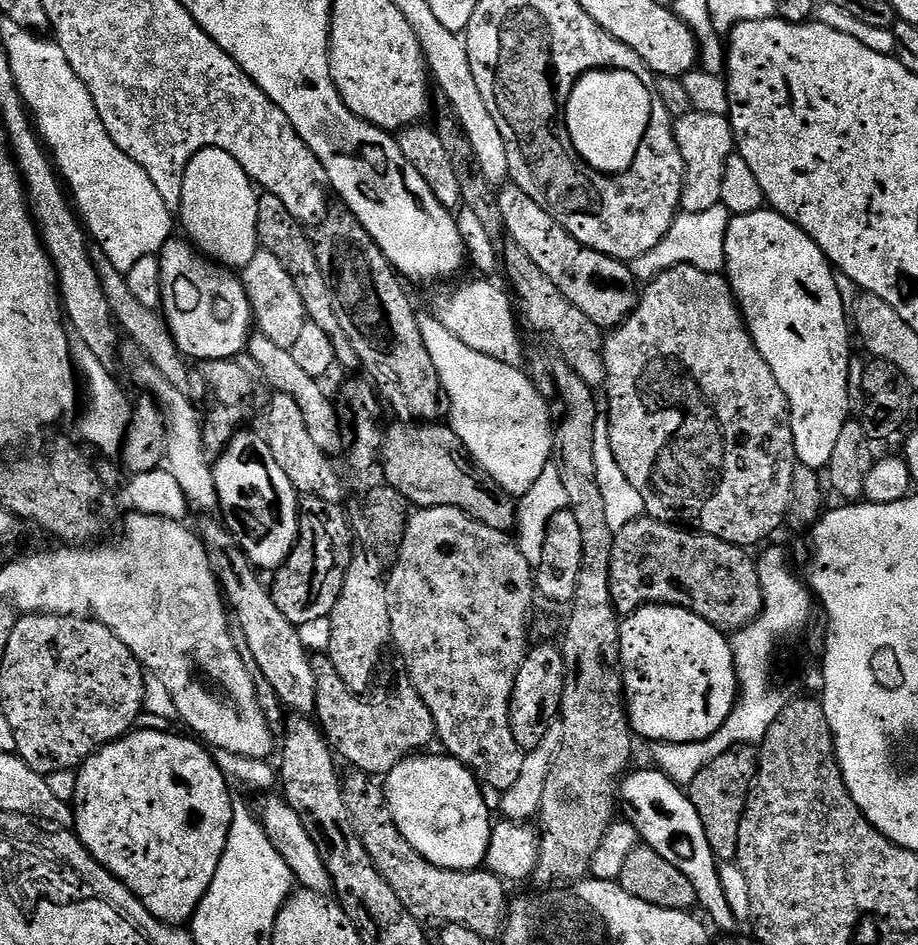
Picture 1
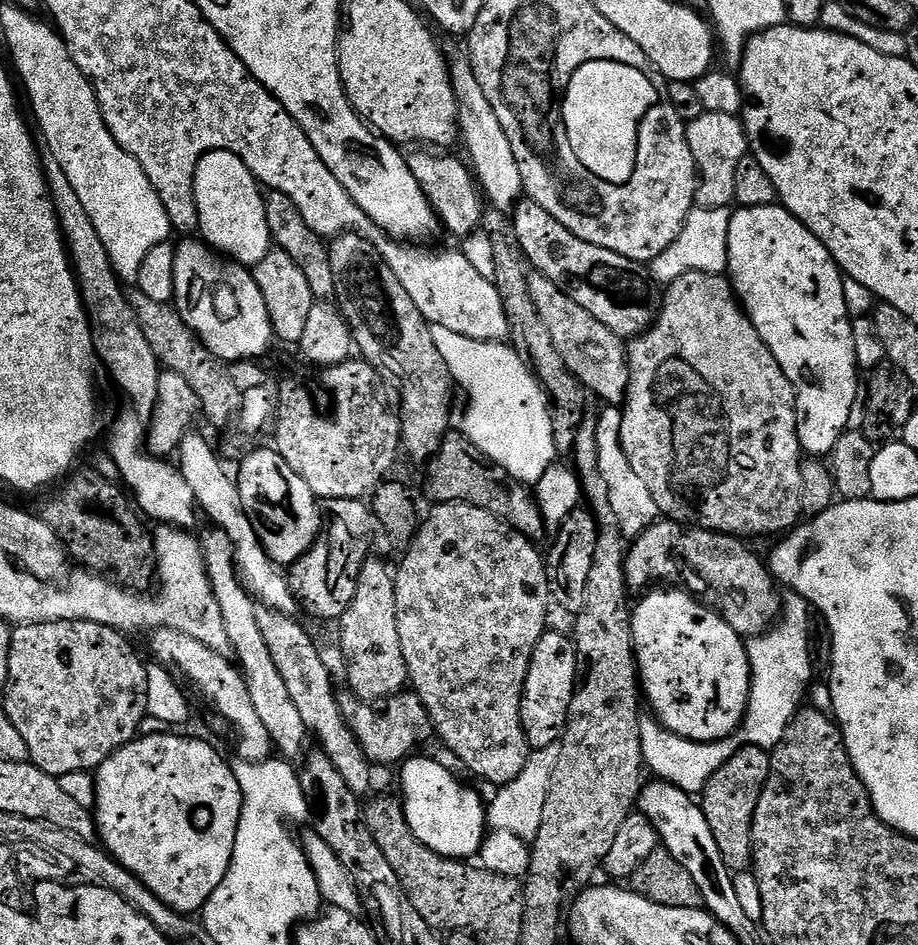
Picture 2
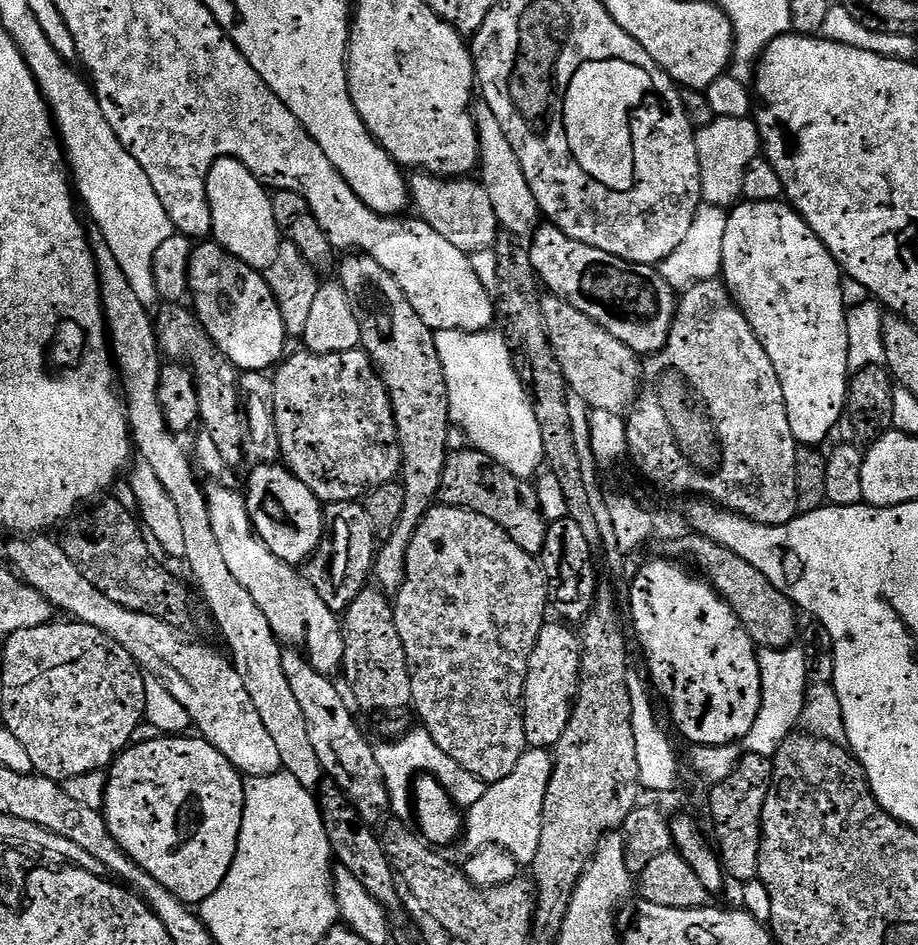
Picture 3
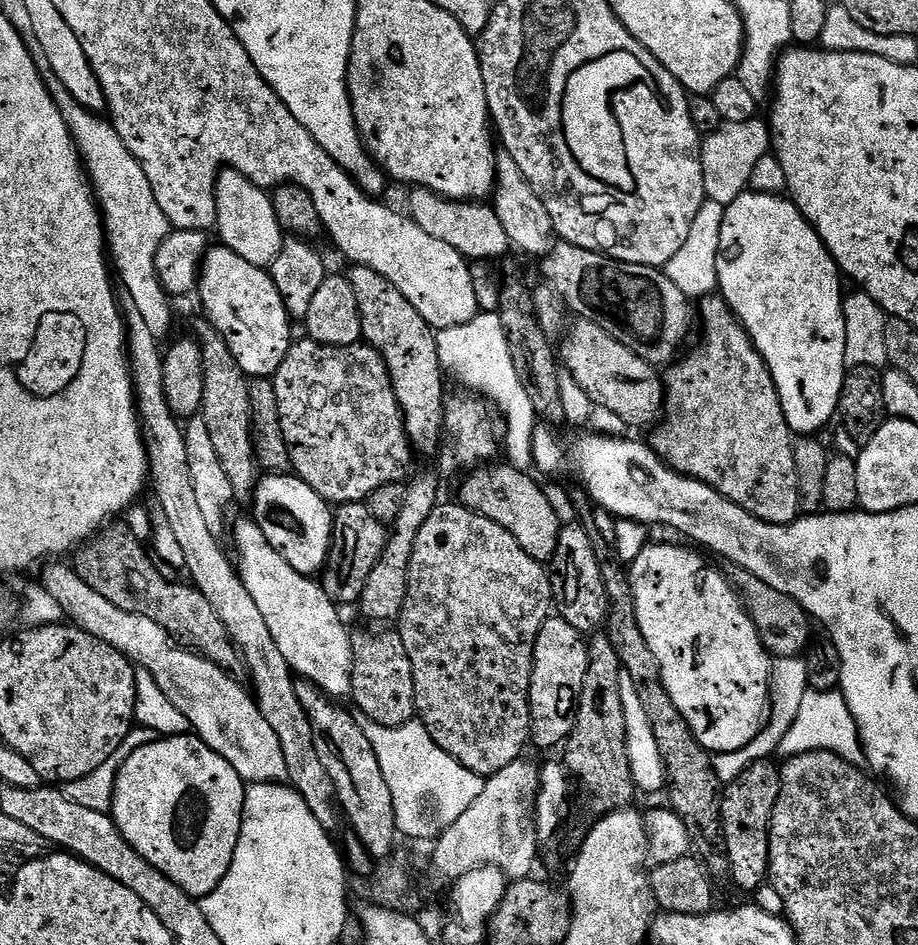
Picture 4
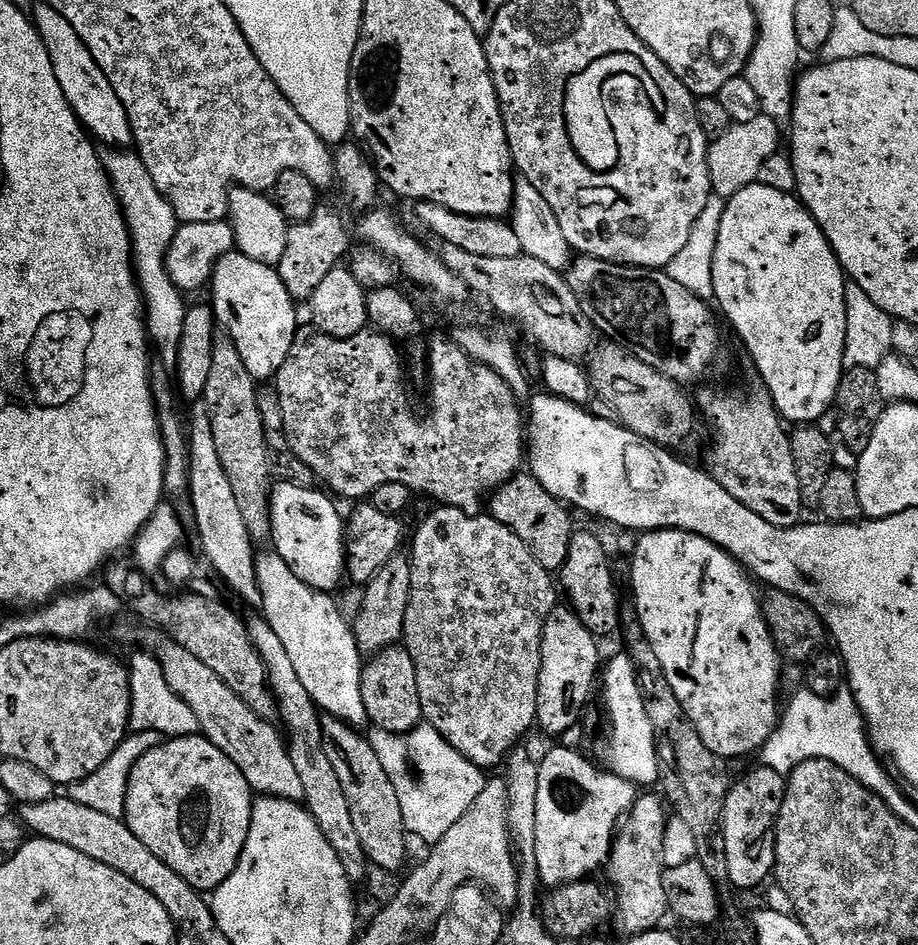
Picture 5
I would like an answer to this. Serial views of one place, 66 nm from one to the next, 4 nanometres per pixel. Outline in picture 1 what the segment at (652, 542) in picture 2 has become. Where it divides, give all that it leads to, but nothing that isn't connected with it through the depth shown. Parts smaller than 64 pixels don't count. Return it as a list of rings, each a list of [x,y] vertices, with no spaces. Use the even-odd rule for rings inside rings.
[[[651,518],[635,520],[616,533],[614,554],[610,558],[612,602],[620,614],[637,612],[647,604],[674,604],[706,618],[706,622],[725,634],[741,632],[764,609],[762,582],[758,580],[756,560],[748,556],[751,555],[743,548],[695,530],[685,530]]]

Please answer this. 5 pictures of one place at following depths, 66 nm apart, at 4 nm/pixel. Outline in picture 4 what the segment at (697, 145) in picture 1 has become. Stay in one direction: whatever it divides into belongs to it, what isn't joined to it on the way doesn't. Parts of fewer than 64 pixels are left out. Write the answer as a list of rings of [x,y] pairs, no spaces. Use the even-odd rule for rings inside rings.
[[[760,118],[737,124],[721,123],[716,132],[707,133],[700,146],[700,161],[704,175],[704,195],[707,199],[728,205],[743,192],[749,191],[751,174],[758,160],[770,152],[770,128]]]

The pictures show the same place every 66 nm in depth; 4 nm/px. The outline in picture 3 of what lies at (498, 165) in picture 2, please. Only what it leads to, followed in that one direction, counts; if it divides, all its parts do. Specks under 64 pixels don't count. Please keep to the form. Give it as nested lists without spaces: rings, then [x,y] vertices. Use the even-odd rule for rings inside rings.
[[[477,103],[472,109],[472,117],[476,120],[476,134],[480,143],[478,179],[484,185],[486,194],[490,194],[490,202],[494,206],[494,214],[500,227],[503,231],[513,232],[521,238],[531,237],[542,213],[530,190],[530,182],[526,182],[526,174],[522,174],[522,162],[518,162],[518,154],[514,154],[510,138],[506,138],[502,125],[498,118],[494,118],[494,110],[490,110],[488,104]]]

